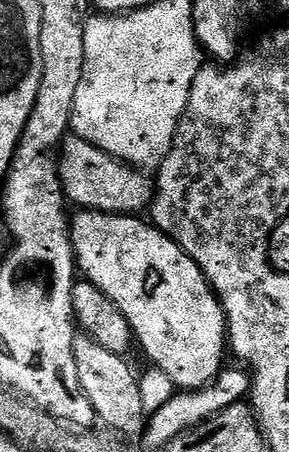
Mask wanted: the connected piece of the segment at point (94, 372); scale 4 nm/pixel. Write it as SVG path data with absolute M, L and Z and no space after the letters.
M87 334L79 335L70 340L70 364L75 371L77 385L90 402L97 421L116 432L140 432L146 424L146 411L139 394L137 373L132 373L124 356L98 346Z

